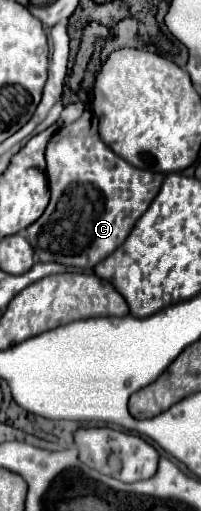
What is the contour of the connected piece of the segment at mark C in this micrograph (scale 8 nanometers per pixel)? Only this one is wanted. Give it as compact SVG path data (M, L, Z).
M84 110L78 120L64 124L50 138L46 146L46 176L50 184L50 204L44 214L26 228L28 242L38 260L78 268L94 268L122 246L136 220L156 198L164 180L160 172L138 170L114 154L100 140L96 116L90 110Z

